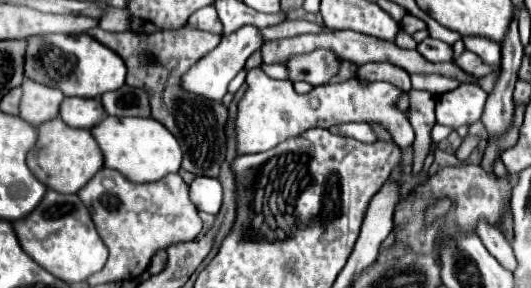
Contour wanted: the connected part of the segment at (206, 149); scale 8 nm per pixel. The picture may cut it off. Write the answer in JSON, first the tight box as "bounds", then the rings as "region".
{"bounds":[89,27,229,177],"region":[[[93,27],[89,31],[93,39],[113,49],[127,65],[127,85],[131,87],[145,87],[151,99],[151,117],[163,123],[179,141],[183,149],[183,169],[191,171],[193,175],[205,177],[219,177],[221,165],[227,153],[227,135],[225,125],[229,117],[229,109],[221,101],[207,101],[205,97],[195,97],[187,93],[181,85],[183,73],[191,69],[201,57],[213,51],[221,35],[213,35],[199,29],[175,29],[175,31],[155,31],[155,33],[109,33],[101,27]]]}

